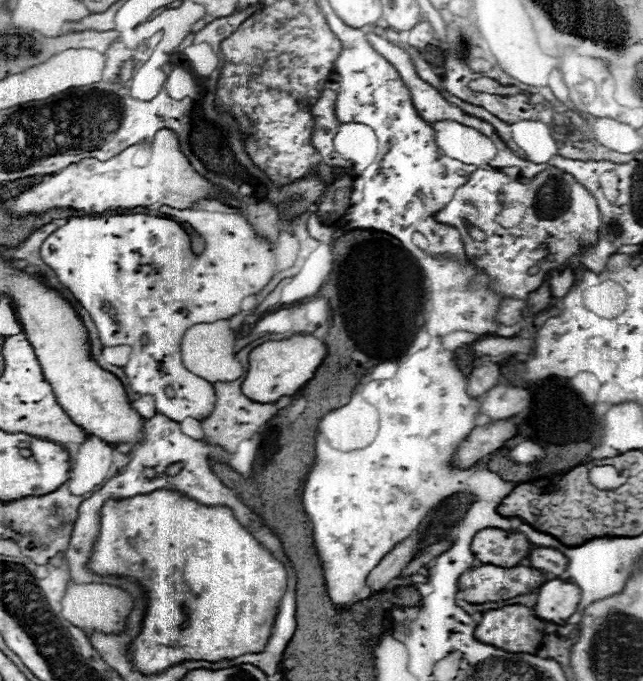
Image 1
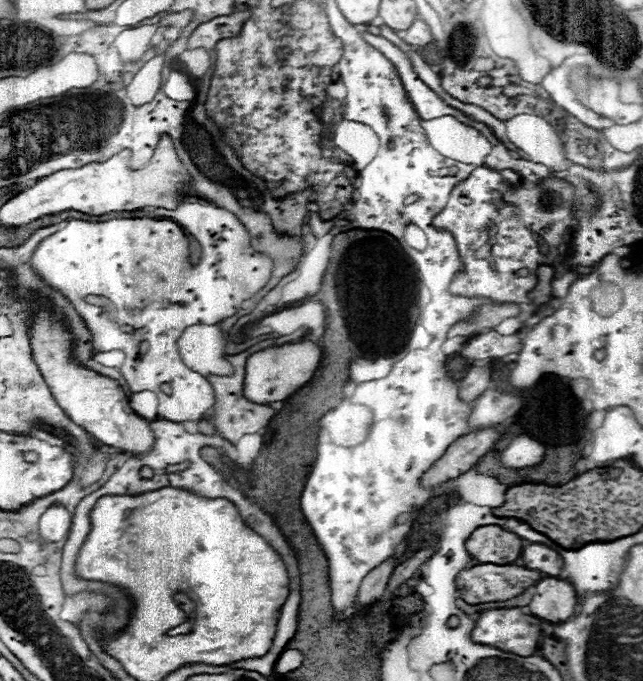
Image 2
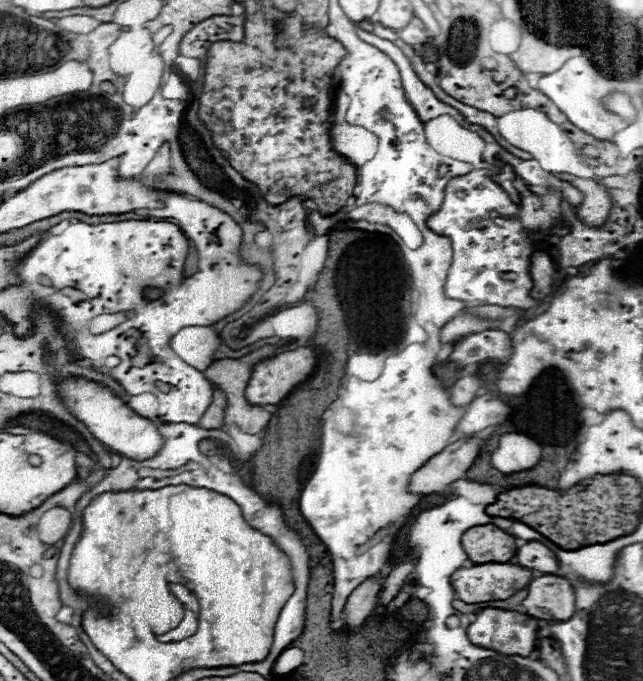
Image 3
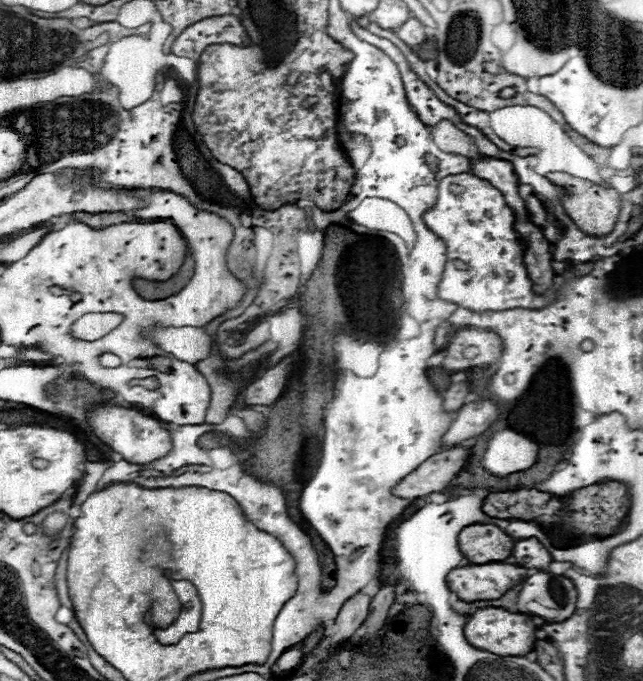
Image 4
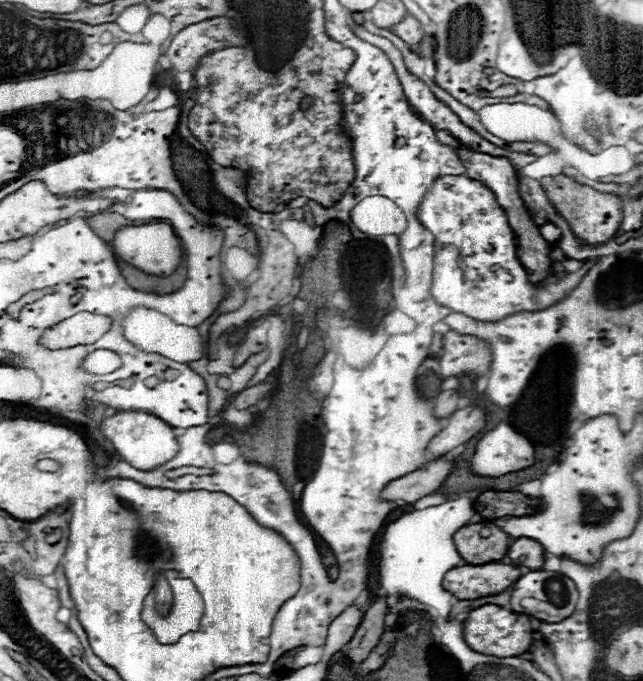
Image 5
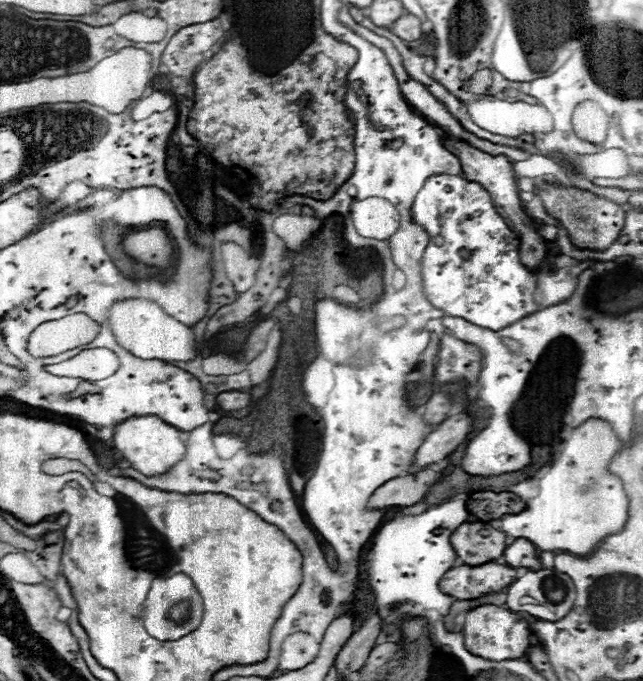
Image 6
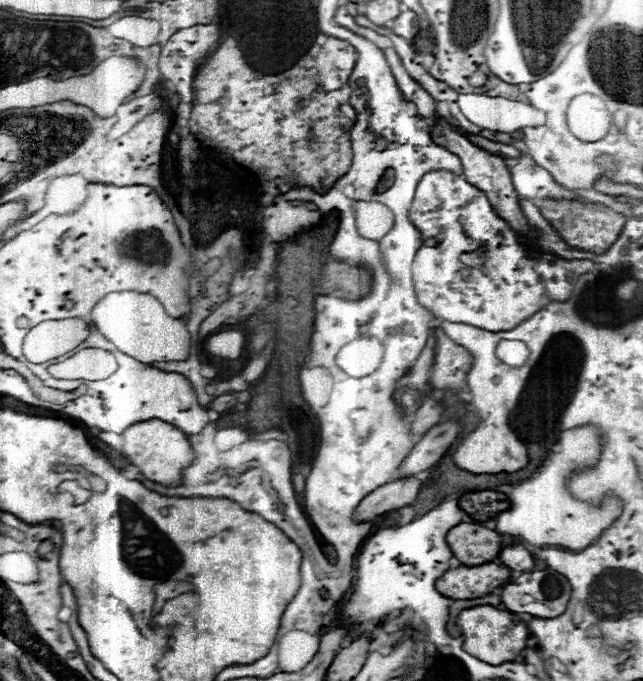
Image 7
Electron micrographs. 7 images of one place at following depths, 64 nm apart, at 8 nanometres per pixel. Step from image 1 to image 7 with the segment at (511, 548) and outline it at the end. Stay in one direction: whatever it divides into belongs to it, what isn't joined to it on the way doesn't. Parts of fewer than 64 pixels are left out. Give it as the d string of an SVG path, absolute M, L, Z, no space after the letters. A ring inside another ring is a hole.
M462 522L448 532L446 540L454 558L458 558L464 566L490 562L498 556L502 548L502 534L480 524Z

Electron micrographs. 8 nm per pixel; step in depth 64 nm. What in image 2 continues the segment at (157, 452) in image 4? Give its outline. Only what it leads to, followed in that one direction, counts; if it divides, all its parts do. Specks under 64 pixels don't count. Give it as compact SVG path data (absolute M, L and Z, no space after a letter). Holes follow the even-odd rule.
M42 312L36 316L32 324L32 350L36 356L36 362L40 366L40 372L48 386L52 388L52 394L56 396L58 404L80 424L86 432L90 432L98 442L120 448L128 454L148 454L154 446L154 432L150 428L150 422L140 418L128 404L128 398L124 390L118 386L116 380L110 380L102 374L90 372L82 366L76 366L70 360L70 348L72 340L64 326L56 324L54 318L48 312Z

